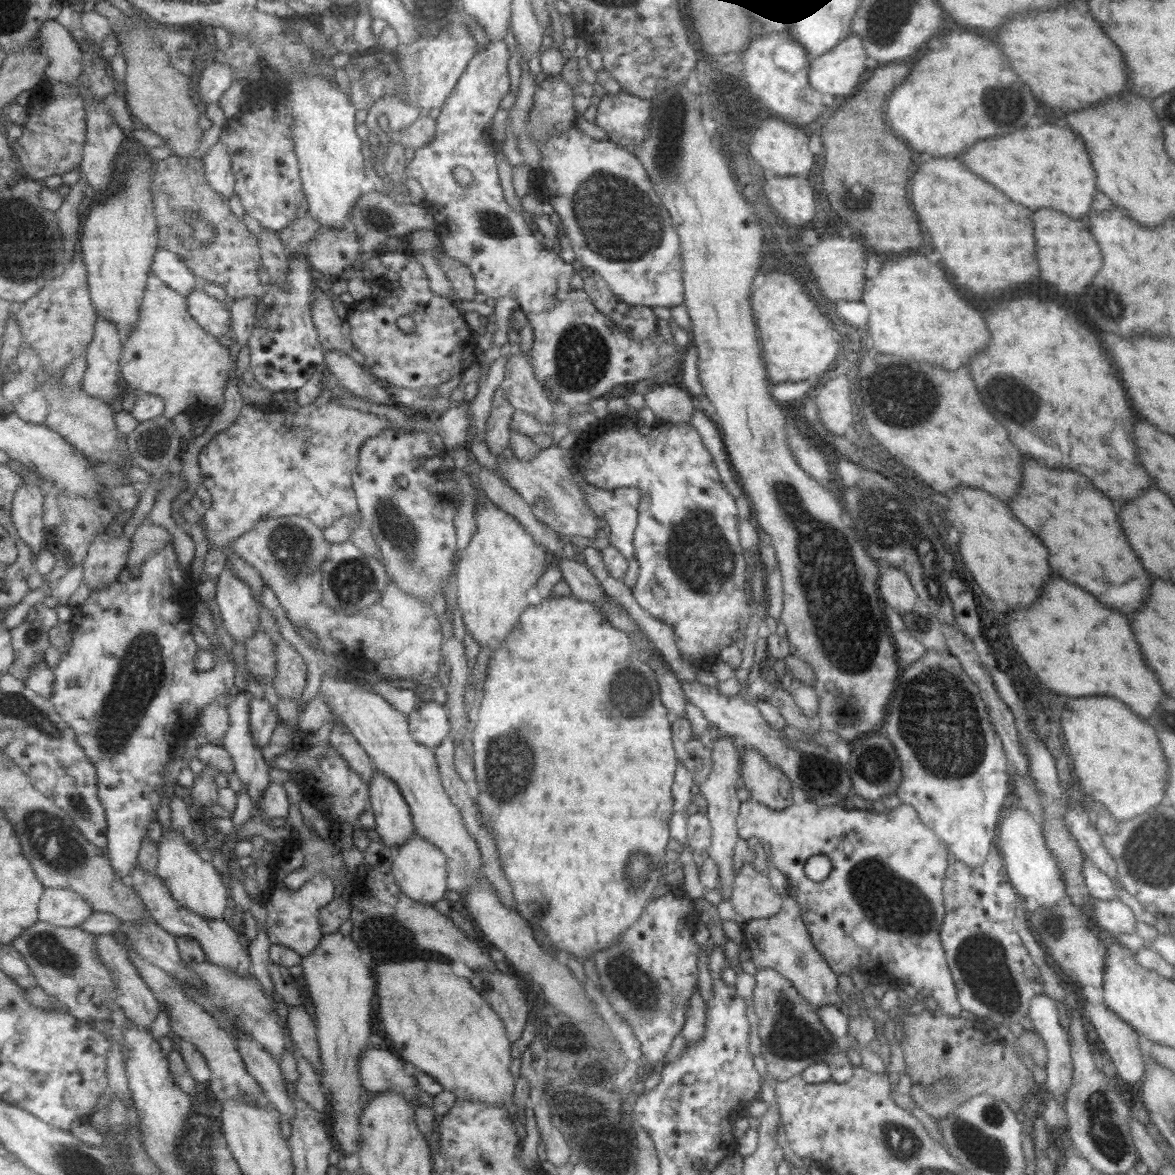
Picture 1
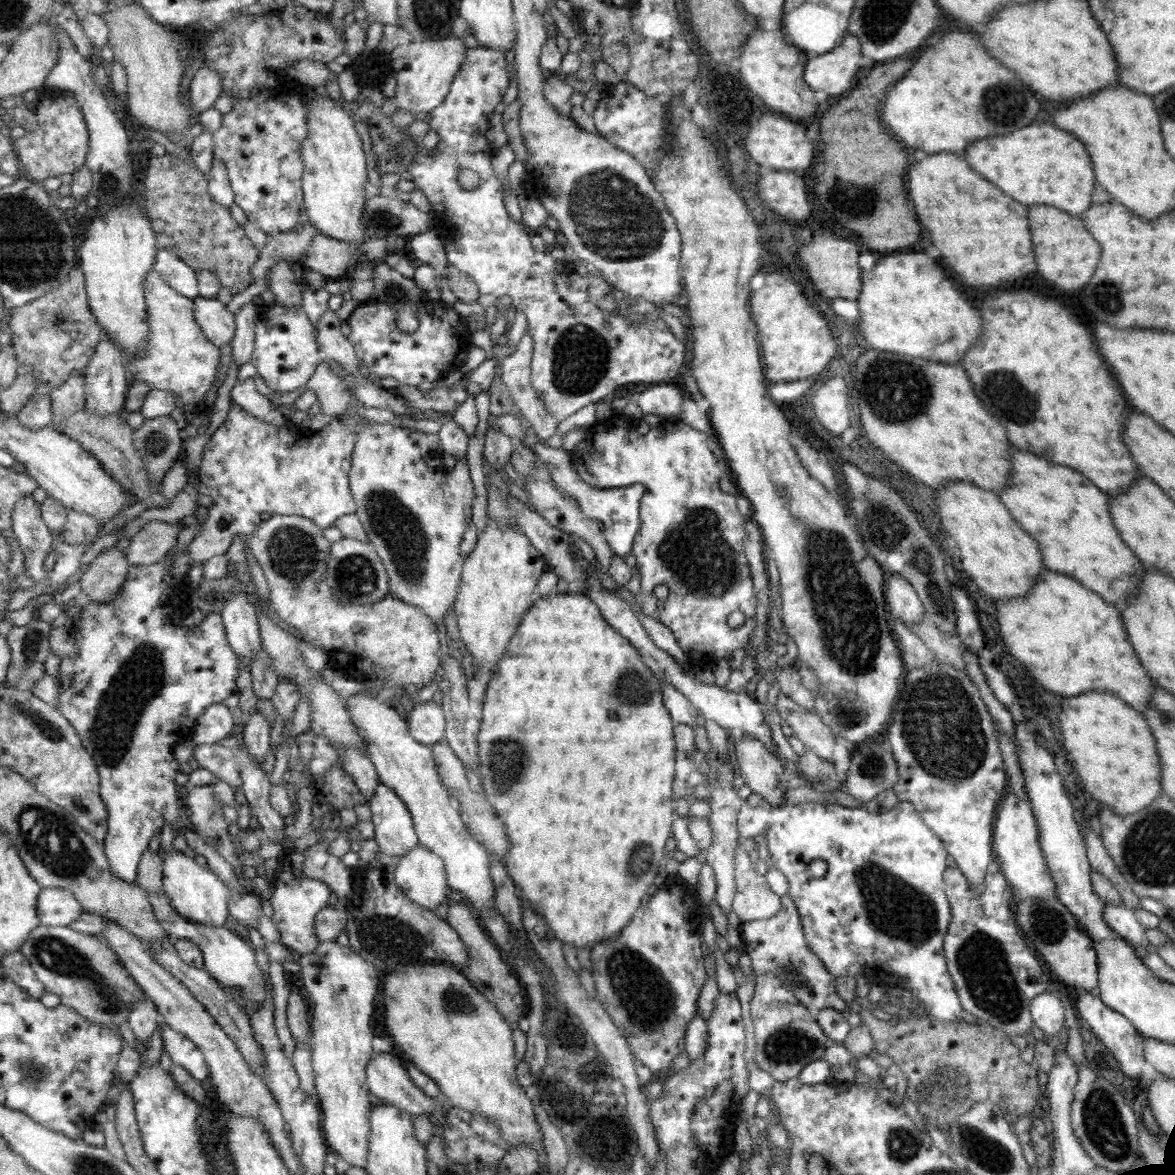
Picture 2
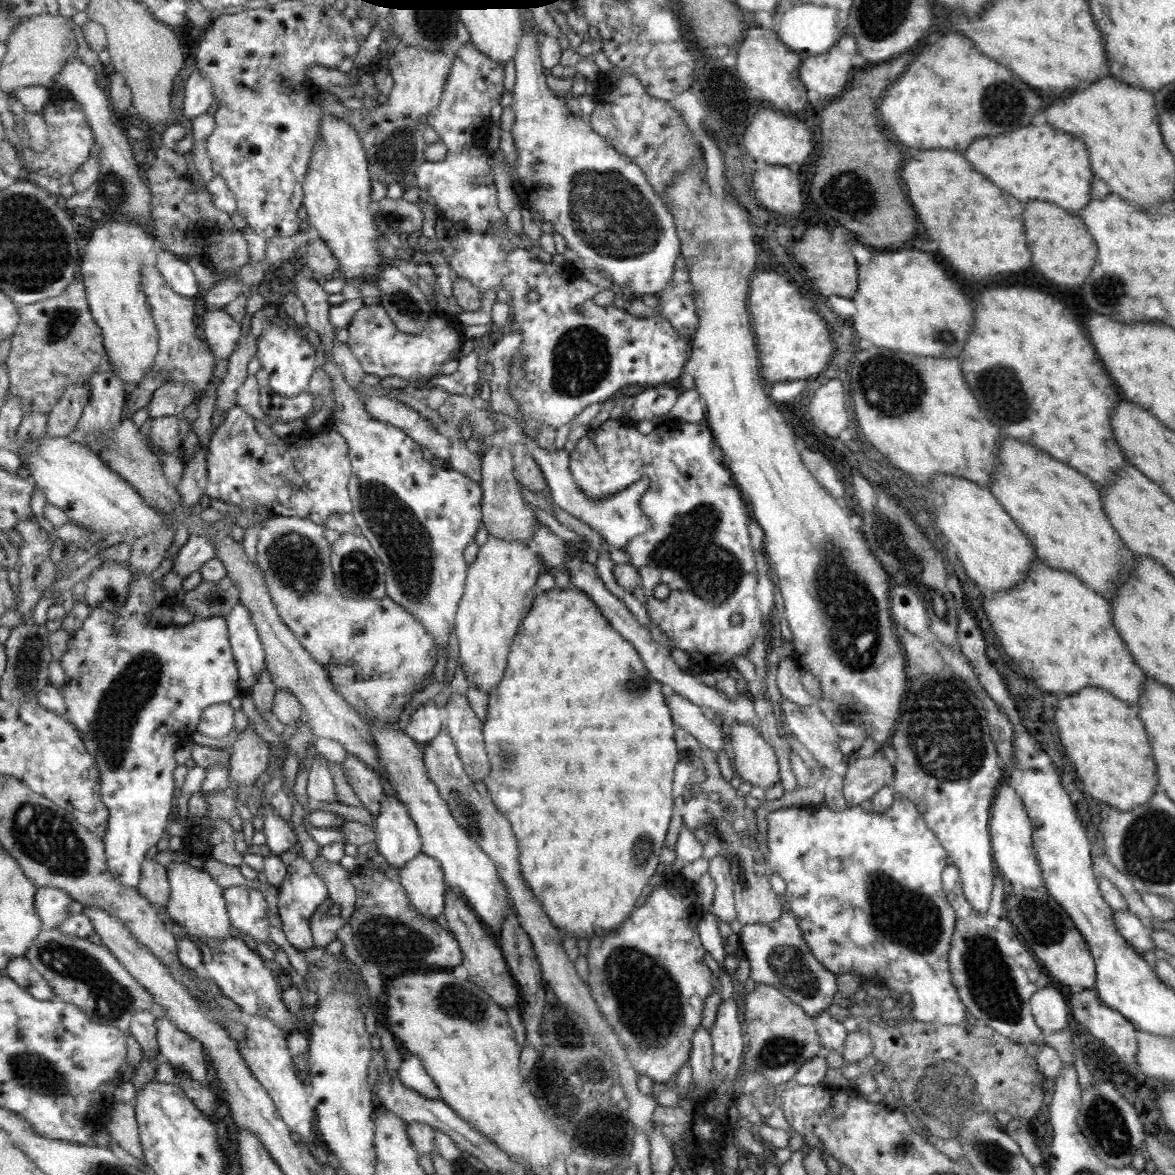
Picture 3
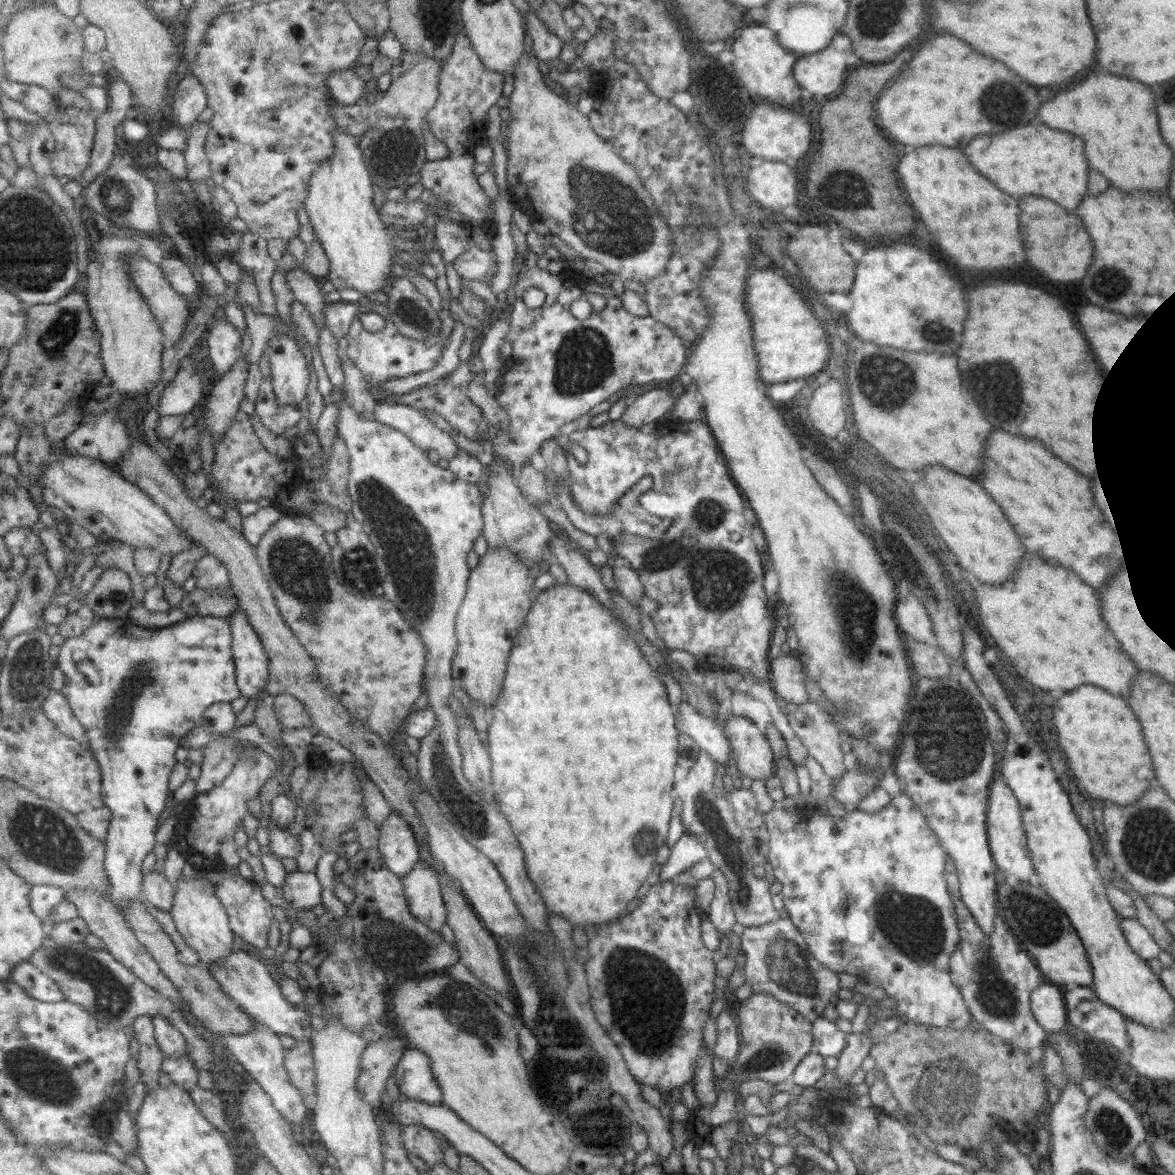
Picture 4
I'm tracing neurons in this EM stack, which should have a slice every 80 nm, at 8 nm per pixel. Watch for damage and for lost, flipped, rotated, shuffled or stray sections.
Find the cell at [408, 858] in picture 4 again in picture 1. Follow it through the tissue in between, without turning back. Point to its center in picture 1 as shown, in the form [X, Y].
[395, 825]

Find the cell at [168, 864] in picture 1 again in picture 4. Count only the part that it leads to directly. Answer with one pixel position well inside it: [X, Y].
[201, 919]

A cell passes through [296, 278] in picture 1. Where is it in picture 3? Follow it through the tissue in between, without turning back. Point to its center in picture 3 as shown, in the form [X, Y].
[289, 358]

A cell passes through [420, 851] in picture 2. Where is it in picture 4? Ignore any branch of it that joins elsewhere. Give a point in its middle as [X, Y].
[427, 901]

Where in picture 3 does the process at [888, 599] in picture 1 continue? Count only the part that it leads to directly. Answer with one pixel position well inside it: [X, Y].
[910, 613]

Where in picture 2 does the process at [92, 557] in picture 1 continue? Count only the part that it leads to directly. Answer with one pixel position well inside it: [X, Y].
[105, 578]

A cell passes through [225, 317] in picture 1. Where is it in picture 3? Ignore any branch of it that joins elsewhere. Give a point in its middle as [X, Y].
[221, 331]

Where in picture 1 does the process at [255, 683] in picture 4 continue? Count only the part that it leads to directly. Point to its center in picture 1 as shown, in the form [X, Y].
[241, 616]

